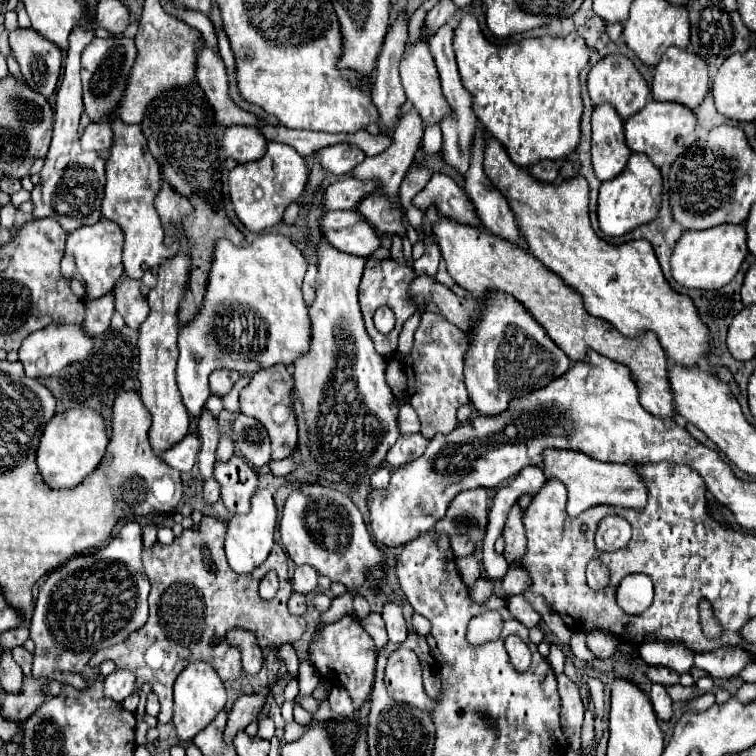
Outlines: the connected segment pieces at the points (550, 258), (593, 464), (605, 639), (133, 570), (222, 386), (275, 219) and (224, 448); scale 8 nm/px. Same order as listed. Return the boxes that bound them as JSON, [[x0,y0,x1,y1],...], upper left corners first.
[[484,132,708,366],[542,450,646,516],[586,630,618,660],[30,520,150,678],[210,370,240,396],[230,142,310,234],[216,434,234,460]]

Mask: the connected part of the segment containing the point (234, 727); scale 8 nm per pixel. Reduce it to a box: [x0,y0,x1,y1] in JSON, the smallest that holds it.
[224,686,270,742]

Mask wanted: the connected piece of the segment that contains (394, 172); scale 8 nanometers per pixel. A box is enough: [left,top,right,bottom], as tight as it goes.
[354,110,424,204]

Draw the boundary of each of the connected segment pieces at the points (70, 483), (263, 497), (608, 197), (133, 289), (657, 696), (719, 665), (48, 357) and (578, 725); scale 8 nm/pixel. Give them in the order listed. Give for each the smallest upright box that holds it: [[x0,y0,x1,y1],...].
[[36,408,108,488],[226,490,278,572],[598,154,662,236],[114,270,157,329],[650,683,673,722],[694,646,750,678],[20,324,94,378],[558,674,584,750]]

